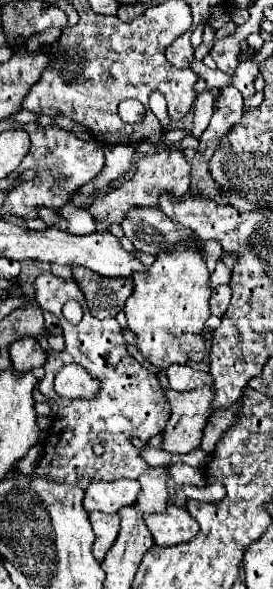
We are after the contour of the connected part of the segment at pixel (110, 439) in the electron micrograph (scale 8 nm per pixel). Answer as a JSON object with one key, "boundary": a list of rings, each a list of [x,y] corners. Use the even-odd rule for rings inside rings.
{"boundary":[[[41,273],[37,279],[35,279],[35,299],[39,303],[39,307],[43,311],[51,311],[58,317],[61,322],[60,327],[62,329],[62,335],[65,337],[65,351],[63,353],[49,353],[47,357],[47,363],[43,365],[45,369],[45,377],[39,381],[39,391],[47,397],[47,401],[55,401],[59,403],[59,413],[55,417],[55,421],[51,423],[51,431],[49,431],[49,437],[45,439],[43,443],[43,451],[45,455],[41,457],[41,461],[37,463],[37,467],[33,469],[33,475],[35,477],[47,477],[51,481],[61,481],[61,483],[71,483],[71,485],[77,485],[81,487],[83,491],[87,491],[87,487],[91,485],[91,481],[117,481],[117,479],[137,479],[139,473],[143,473],[143,469],[147,469],[149,465],[145,461],[141,461],[139,457],[139,449],[135,445],[131,445],[133,439],[141,439],[141,441],[149,441],[151,437],[159,435],[167,421],[169,421],[169,415],[171,415],[171,407],[169,407],[169,401],[159,385],[159,379],[155,373],[151,373],[149,369],[145,369],[141,363],[137,363],[125,349],[125,339],[121,335],[121,327],[117,323],[117,319],[95,319],[89,309],[87,309],[87,303],[85,303],[85,297],[79,289],[79,285],[75,283],[75,279],[61,279],[61,277],[55,277],[51,273]],[[69,299],[75,299],[81,303],[83,307],[83,319],[79,325],[71,325],[62,314],[62,307],[69,301]],[[63,363],[77,363],[81,367],[87,369],[87,373],[97,379],[101,383],[99,391],[95,393],[95,397],[91,399],[65,399],[65,397],[59,397],[53,389],[53,379],[55,379],[55,373],[63,367]],[[95,445],[101,445],[105,451],[103,455],[93,455],[93,447]]]}

